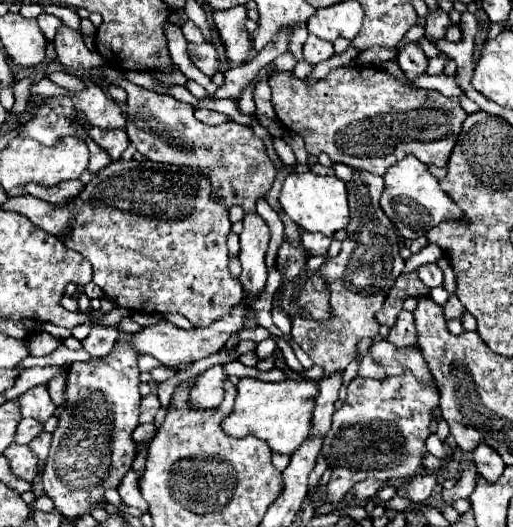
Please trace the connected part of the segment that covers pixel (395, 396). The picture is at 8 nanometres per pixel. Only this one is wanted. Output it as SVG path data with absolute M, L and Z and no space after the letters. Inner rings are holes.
M409 371L397 377L385 377L383 381L355 377L347 387L345 405L333 413L333 425L323 439L321 455L327 459L327 465L331 469L331 481L327 485L327 503L337 509L337 503L349 493L349 489L365 479L389 481L417 475L423 467L423 457L427 453L425 441L431 435L429 427L435 421L433 409L439 409L437 385L433 381L421 383Z

